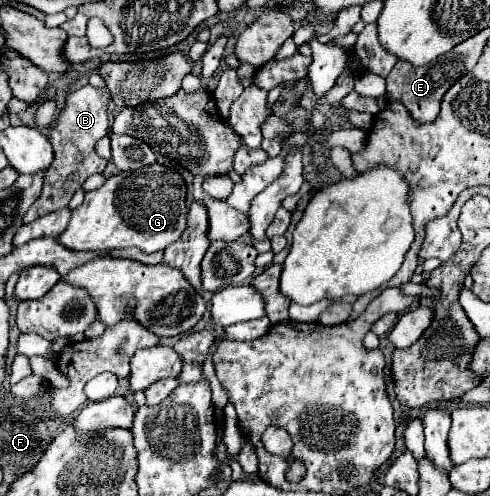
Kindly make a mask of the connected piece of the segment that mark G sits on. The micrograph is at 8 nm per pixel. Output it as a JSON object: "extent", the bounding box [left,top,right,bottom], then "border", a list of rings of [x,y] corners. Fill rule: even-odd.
{"extent":[57,164,189,254],"border":[[[151,164],[151,166],[143,166],[139,170],[133,170],[133,172],[119,172],[111,178],[107,178],[101,188],[87,192],[83,204],[73,210],[67,230],[57,240],[71,250],[107,252],[107,250],[115,250],[115,248],[137,246],[137,248],[145,250],[147,254],[153,254],[153,252],[165,250],[169,244],[181,240],[181,234],[187,228],[187,212],[189,212],[187,184],[185,184],[183,176],[177,170],[167,168],[163,164]]]}

